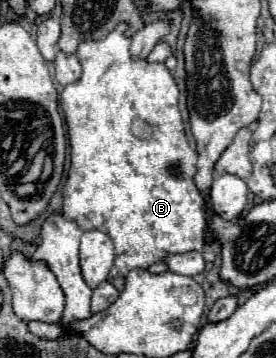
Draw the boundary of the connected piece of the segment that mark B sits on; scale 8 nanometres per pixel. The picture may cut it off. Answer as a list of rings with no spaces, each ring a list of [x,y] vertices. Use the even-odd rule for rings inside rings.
[[[122,22],[104,40],[82,42],[78,46],[82,76],[68,84],[60,94],[60,107],[72,146],[72,164],[62,190],[62,212],[66,218],[76,218],[82,230],[104,230],[114,240],[116,262],[108,282],[120,292],[124,290],[124,278],[130,270],[148,268],[166,254],[202,250],[206,244],[204,198],[192,180],[198,154],[188,146],[182,114],[178,110],[178,84],[164,62],[148,62],[144,58],[134,60],[130,56],[132,38],[126,36],[126,30],[128,24]],[[172,166],[180,170],[180,176],[172,176],[168,170]]]

